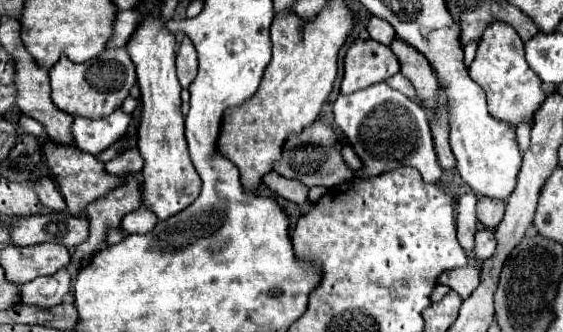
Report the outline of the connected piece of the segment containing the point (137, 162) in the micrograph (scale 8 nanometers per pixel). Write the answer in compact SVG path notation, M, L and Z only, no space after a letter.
M134 147L134 149L126 149L124 153L114 157L112 161L108 161L104 167L106 167L108 175L120 175L122 177L124 173L140 173L144 167L144 161Z

